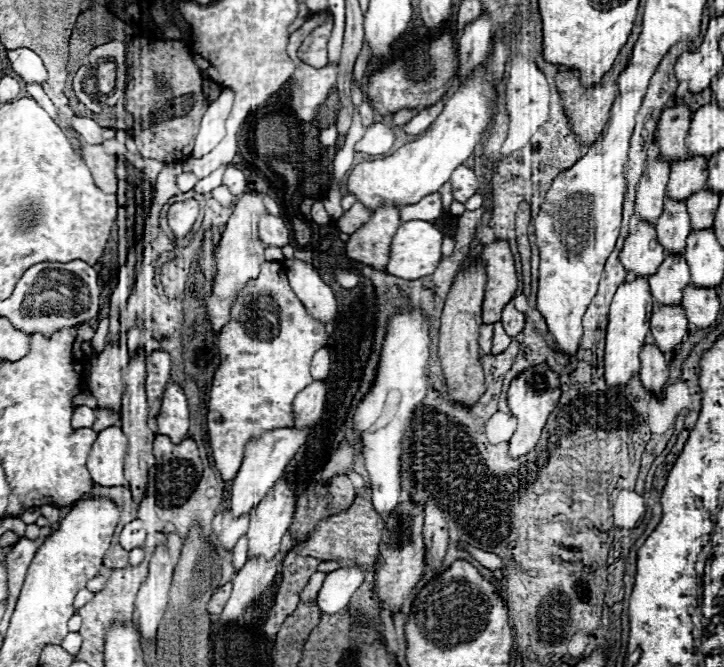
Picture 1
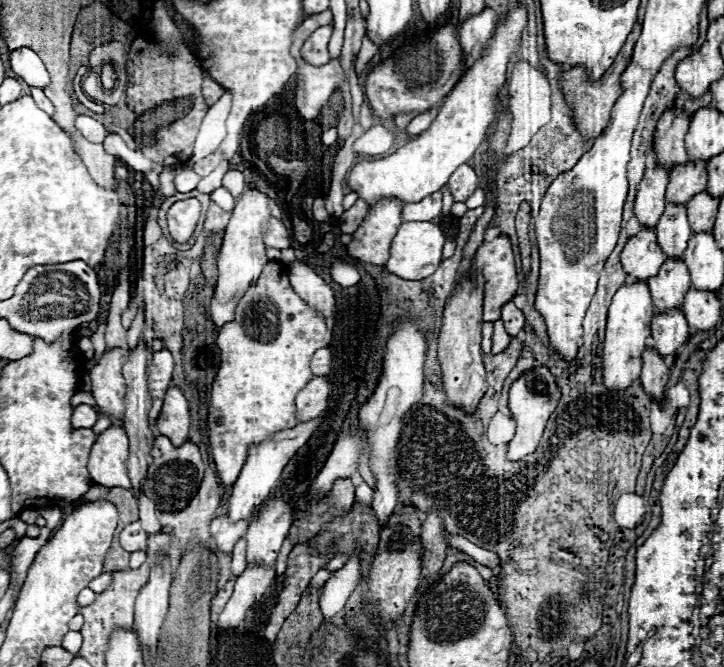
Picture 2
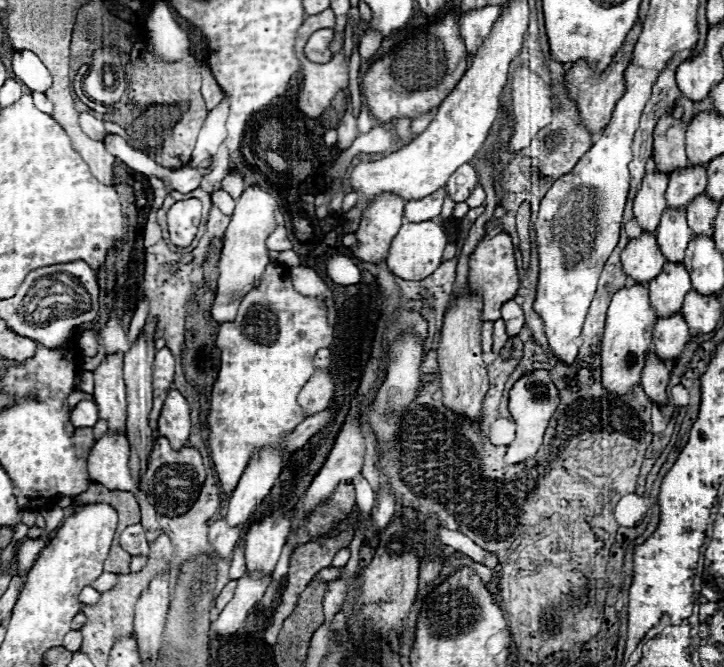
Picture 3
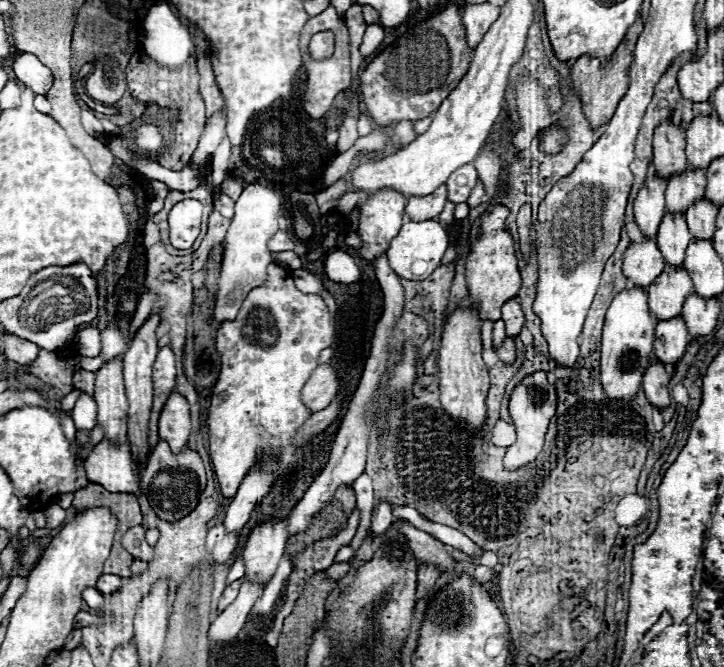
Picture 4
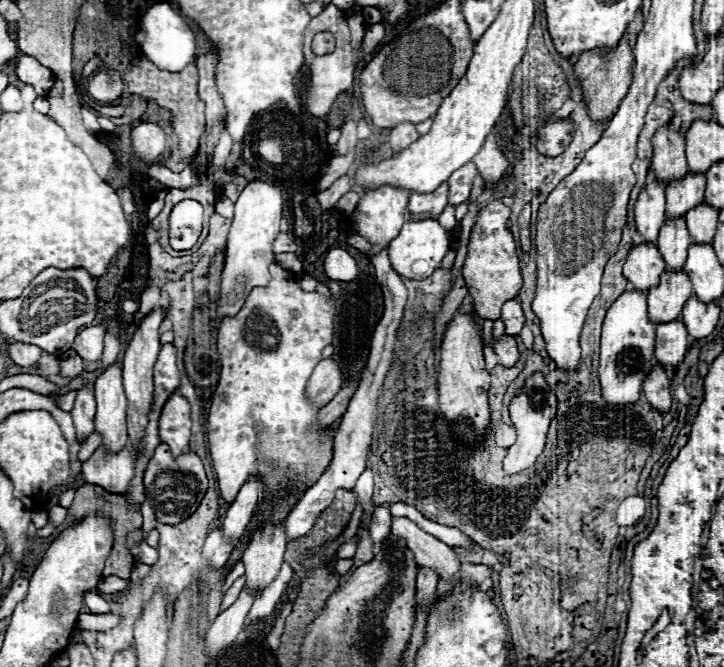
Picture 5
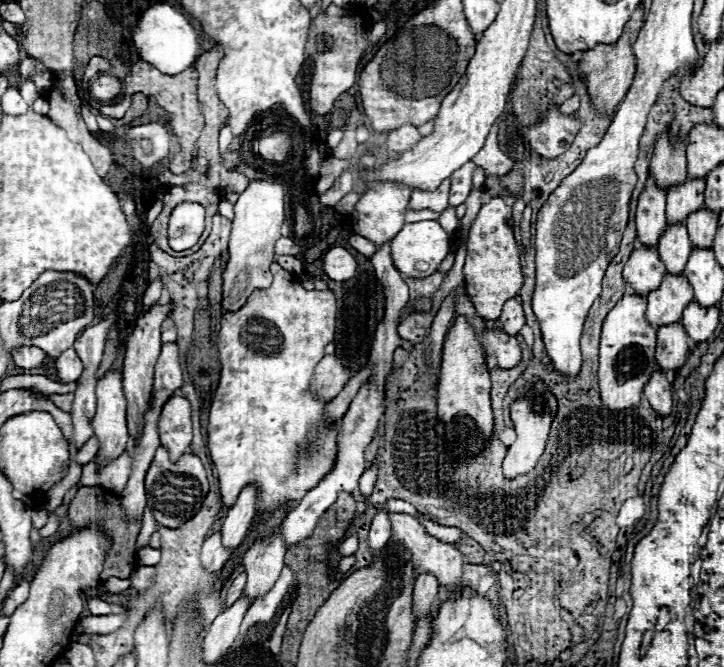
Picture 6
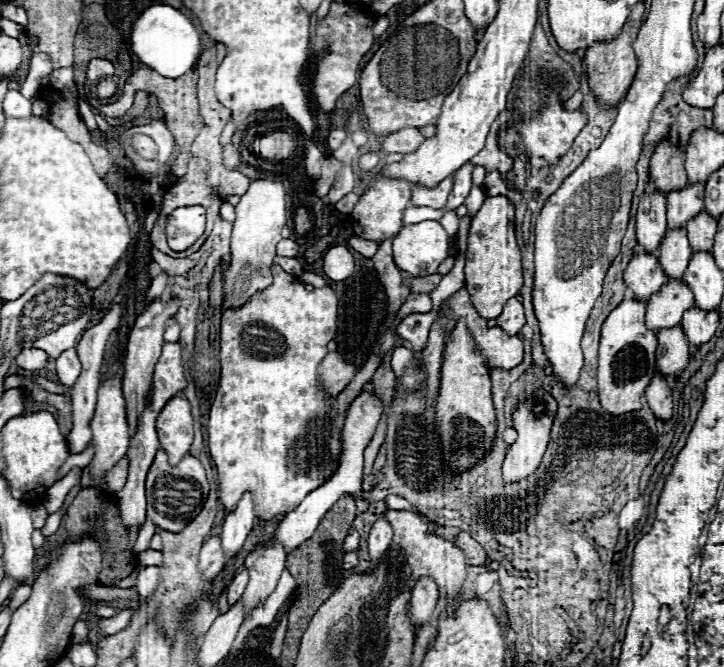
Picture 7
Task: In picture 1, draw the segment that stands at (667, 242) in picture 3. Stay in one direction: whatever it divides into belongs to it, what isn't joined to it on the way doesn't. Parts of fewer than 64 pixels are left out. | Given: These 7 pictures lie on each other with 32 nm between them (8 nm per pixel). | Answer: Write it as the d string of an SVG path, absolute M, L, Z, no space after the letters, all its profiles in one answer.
M666 198L664 210L656 220L658 240L666 252L680 254L686 248L686 238L690 234L690 216L686 212L686 204L680 200Z

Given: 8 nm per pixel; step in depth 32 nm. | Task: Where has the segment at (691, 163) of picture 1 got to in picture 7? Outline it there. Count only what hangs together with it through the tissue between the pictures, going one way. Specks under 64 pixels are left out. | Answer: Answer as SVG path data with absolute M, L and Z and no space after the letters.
M686 184L676 192L666 194L668 228L686 226L686 222L704 210L704 184Z

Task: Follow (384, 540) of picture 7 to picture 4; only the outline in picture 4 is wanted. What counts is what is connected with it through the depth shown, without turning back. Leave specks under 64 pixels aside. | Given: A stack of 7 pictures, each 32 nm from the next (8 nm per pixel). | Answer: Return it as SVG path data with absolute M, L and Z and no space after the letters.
M382 500L374 506L374 510L372 510L372 536L374 538L380 538L390 528L390 524L394 520L392 506L394 504L388 500Z

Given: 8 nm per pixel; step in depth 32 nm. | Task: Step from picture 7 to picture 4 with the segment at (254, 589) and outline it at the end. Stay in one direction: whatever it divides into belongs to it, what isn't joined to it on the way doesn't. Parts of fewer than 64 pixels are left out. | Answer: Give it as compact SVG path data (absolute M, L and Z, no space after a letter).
M272 518L260 526L254 526L248 534L248 542L244 548L246 576L254 582L268 582L278 568L286 540L286 518Z

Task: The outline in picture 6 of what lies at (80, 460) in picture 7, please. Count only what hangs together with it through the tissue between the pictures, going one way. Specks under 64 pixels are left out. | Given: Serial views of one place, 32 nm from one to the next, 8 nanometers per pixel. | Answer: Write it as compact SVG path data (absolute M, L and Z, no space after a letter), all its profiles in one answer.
M92 436L92 438L80 448L80 452L78 452L72 460L84 466L84 464L88 464L88 462L96 456L96 452L98 452L98 440L96 440L96 436Z

